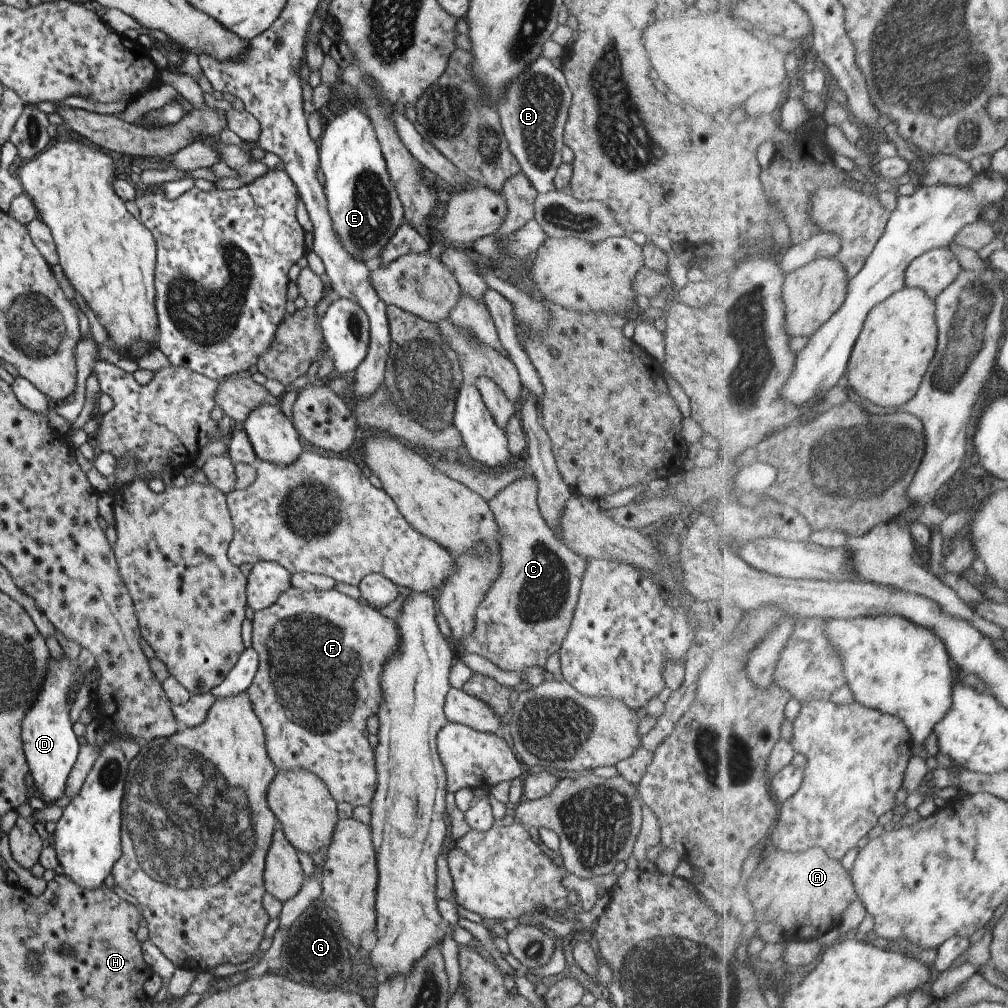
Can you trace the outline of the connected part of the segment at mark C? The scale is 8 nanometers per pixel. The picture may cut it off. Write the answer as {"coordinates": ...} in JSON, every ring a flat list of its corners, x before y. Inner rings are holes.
{"coordinates":[[525,468,525,473,488,500,498,528,500,573,477,605,474,629,456,646,457,651,478,654,501,670,516,673,527,666,543,667,547,658,558,652,576,609,579,585,586,567,585,560,557,540,545,524,536,501,537,493,535,477]]}

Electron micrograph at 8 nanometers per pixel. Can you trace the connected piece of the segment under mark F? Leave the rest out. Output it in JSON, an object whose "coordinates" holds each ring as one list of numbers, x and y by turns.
{"coordinates":[[289,587,282,592,276,601,260,611,255,611,252,622,251,648,257,653,258,667,253,675,251,684,246,688,249,702,260,720,265,739,265,748,273,766,278,771,304,770,313,773,323,781,333,800,345,802,354,809,358,806,365,806,371,802,373,790,375,790,375,770,373,770,373,750,367,744,366,720,376,714,379,705,382,703,382,692,379,690,379,672,383,670,388,657,395,655,400,648,400,638,396,622,381,614,374,606,365,603,363,600,353,599,345,594,329,589,326,591,302,591,295,587]]}

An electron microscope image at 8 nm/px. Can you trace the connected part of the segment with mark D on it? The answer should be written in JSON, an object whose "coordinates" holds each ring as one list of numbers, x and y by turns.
{"coordinates":[[64,654,58,660,49,656,46,660,46,675,38,695,20,720,20,739,28,764,28,772,33,777,36,790,41,793,37,797,44,802,45,806,50,806,53,800,64,795,69,771,76,761,79,743,71,731,69,698,75,697,76,694,73,694,73,691,78,690,84,676,77,665,77,659,69,659]]}

